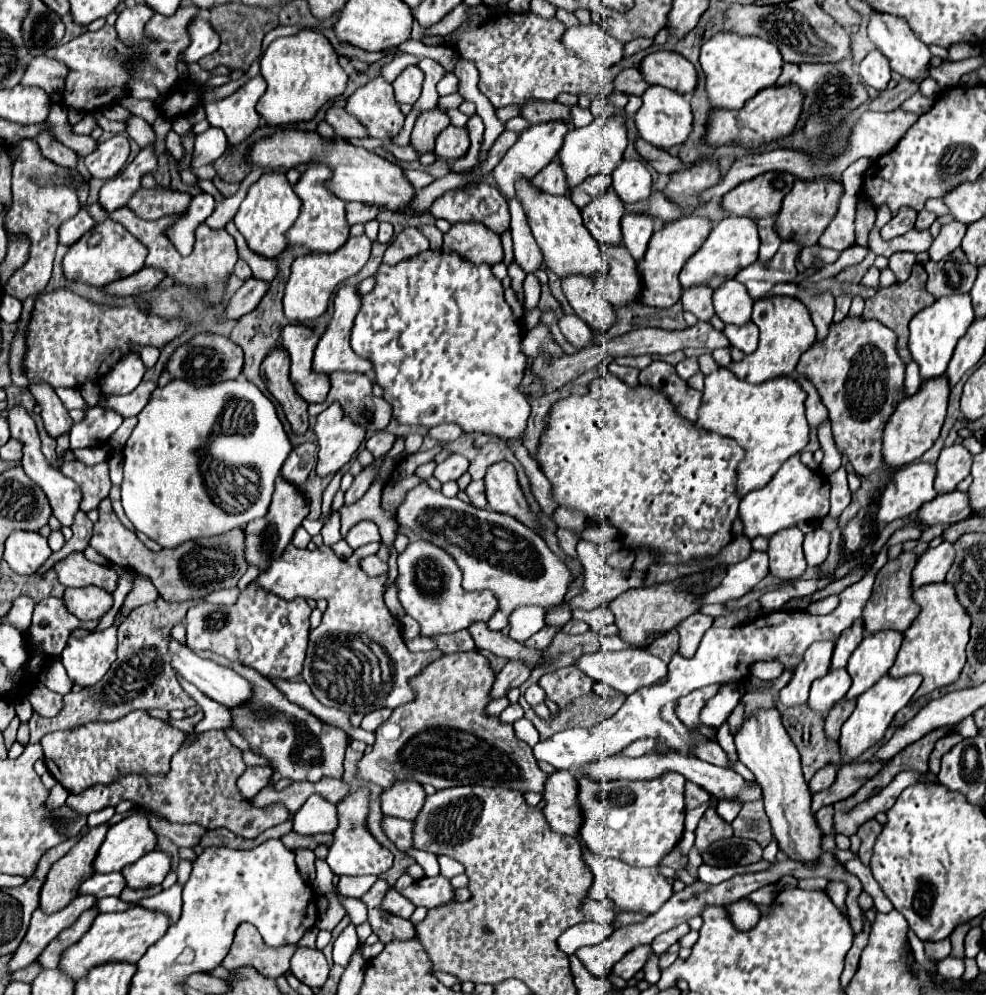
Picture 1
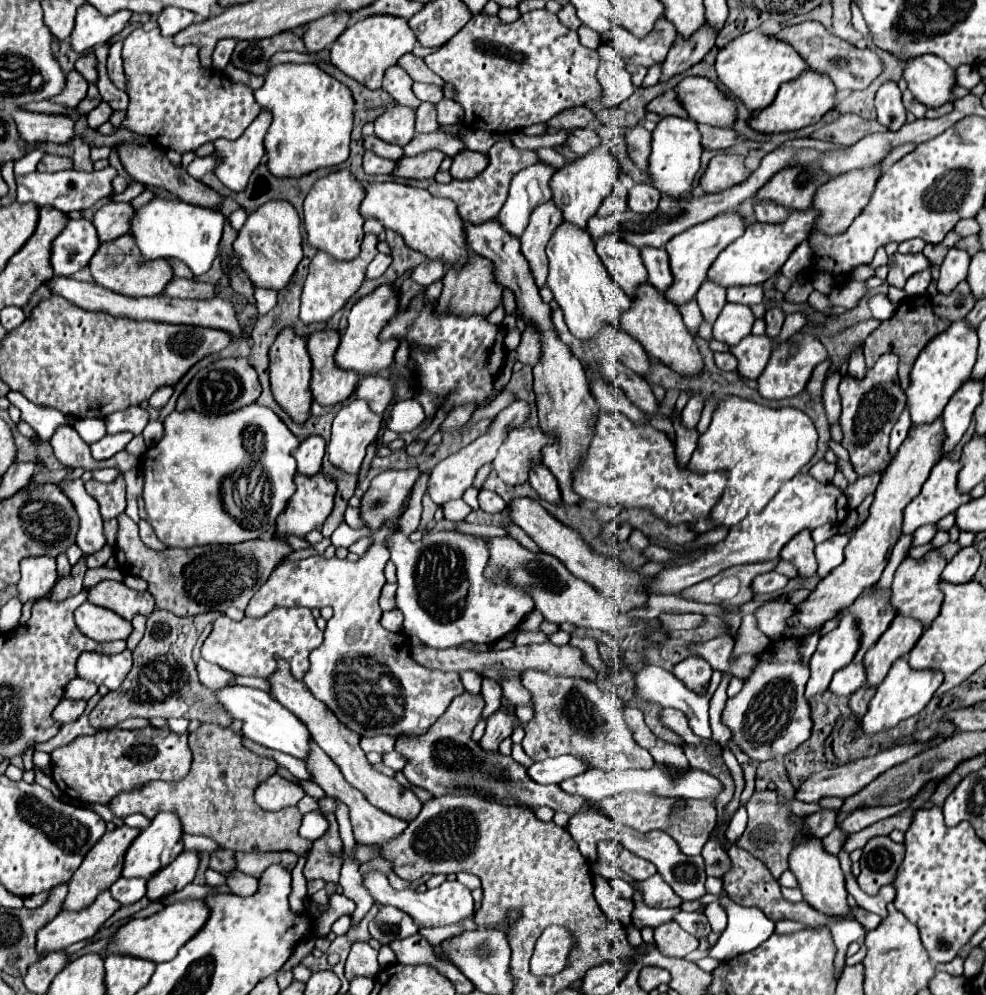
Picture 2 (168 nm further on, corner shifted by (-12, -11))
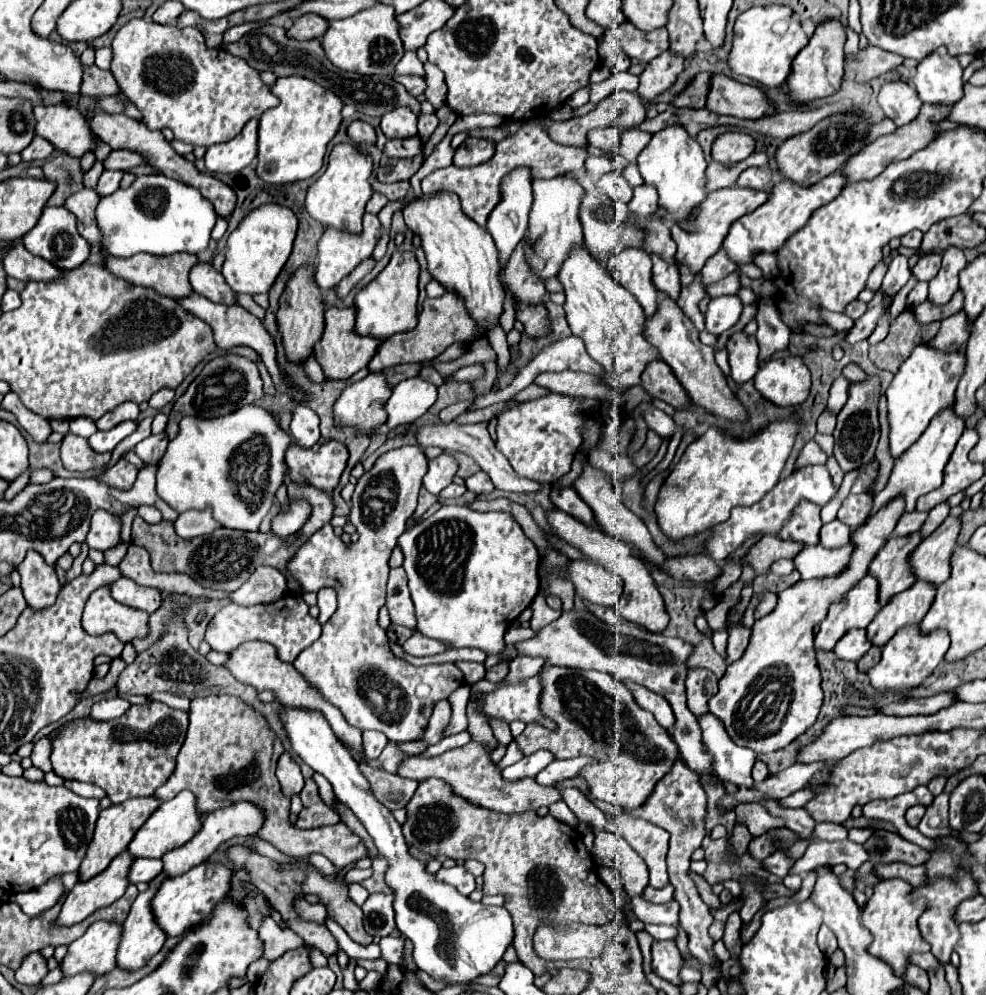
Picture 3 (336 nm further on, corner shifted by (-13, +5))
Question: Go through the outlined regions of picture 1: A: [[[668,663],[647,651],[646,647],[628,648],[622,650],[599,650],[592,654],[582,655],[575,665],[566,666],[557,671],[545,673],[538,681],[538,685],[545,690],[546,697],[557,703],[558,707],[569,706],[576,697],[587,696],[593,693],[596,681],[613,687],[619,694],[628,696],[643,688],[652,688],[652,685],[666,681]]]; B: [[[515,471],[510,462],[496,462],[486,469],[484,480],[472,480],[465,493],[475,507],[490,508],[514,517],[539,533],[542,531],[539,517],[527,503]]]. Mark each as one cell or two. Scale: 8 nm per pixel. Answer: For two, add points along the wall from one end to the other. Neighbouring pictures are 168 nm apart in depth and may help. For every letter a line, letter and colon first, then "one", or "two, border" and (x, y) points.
A: two, border (575, 666), (586, 675), (596, 680)
B: two, border (484, 480), (485, 494), (488, 507)

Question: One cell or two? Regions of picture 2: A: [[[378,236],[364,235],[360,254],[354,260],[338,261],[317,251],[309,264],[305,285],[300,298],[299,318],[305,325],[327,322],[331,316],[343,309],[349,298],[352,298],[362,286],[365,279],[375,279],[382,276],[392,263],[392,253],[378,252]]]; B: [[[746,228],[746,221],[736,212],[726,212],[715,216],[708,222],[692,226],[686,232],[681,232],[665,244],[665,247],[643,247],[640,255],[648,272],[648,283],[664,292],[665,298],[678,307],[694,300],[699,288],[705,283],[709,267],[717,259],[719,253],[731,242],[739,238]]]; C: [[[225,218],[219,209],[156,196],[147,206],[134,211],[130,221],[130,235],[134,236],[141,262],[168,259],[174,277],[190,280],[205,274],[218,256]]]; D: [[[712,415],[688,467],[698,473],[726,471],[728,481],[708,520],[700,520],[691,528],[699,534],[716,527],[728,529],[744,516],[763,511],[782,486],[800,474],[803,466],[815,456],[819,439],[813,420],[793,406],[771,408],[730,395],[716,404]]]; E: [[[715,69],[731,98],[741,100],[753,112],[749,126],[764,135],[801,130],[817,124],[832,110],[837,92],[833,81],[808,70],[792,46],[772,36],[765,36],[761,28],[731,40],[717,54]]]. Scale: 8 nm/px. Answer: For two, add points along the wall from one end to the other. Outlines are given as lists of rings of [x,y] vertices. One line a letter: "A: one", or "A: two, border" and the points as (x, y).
A: two, border (378, 252), (365, 269), (366, 278)
B: two, border (665, 247), (672, 279), (664, 293)
C: two, border (168, 259), (179, 259), (195, 277)
D: one
E: two, border (807, 70), (785, 82), (776, 91), (772, 100), (754, 113)

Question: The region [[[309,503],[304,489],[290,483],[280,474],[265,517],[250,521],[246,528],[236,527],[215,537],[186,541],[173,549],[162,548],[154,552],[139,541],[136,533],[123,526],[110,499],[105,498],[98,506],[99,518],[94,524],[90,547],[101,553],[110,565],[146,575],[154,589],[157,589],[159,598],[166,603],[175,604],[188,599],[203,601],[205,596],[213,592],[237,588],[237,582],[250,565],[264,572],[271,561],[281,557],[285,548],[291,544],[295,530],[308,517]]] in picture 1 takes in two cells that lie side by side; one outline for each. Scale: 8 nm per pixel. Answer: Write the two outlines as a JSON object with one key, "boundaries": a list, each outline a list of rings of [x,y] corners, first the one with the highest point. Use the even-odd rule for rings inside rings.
{"boundaries":[[[[278,475],[276,488],[271,504],[265,517],[250,521],[245,530],[245,556],[249,565],[255,565],[261,572],[269,568],[269,564],[277,557],[281,557],[285,548],[291,544],[293,534],[301,527],[303,520],[309,515],[309,498],[303,488],[294,485]]],[[[109,498],[101,501],[98,511],[99,518],[94,524],[90,547],[101,553],[110,565],[146,575],[154,589],[157,589],[159,598],[166,603],[175,604],[188,599],[203,601],[205,596],[213,592],[237,588],[237,582],[249,569],[245,556],[244,528],[236,527],[215,537],[186,541],[173,549],[162,548],[154,552],[139,541],[136,533],[123,526]]]]}

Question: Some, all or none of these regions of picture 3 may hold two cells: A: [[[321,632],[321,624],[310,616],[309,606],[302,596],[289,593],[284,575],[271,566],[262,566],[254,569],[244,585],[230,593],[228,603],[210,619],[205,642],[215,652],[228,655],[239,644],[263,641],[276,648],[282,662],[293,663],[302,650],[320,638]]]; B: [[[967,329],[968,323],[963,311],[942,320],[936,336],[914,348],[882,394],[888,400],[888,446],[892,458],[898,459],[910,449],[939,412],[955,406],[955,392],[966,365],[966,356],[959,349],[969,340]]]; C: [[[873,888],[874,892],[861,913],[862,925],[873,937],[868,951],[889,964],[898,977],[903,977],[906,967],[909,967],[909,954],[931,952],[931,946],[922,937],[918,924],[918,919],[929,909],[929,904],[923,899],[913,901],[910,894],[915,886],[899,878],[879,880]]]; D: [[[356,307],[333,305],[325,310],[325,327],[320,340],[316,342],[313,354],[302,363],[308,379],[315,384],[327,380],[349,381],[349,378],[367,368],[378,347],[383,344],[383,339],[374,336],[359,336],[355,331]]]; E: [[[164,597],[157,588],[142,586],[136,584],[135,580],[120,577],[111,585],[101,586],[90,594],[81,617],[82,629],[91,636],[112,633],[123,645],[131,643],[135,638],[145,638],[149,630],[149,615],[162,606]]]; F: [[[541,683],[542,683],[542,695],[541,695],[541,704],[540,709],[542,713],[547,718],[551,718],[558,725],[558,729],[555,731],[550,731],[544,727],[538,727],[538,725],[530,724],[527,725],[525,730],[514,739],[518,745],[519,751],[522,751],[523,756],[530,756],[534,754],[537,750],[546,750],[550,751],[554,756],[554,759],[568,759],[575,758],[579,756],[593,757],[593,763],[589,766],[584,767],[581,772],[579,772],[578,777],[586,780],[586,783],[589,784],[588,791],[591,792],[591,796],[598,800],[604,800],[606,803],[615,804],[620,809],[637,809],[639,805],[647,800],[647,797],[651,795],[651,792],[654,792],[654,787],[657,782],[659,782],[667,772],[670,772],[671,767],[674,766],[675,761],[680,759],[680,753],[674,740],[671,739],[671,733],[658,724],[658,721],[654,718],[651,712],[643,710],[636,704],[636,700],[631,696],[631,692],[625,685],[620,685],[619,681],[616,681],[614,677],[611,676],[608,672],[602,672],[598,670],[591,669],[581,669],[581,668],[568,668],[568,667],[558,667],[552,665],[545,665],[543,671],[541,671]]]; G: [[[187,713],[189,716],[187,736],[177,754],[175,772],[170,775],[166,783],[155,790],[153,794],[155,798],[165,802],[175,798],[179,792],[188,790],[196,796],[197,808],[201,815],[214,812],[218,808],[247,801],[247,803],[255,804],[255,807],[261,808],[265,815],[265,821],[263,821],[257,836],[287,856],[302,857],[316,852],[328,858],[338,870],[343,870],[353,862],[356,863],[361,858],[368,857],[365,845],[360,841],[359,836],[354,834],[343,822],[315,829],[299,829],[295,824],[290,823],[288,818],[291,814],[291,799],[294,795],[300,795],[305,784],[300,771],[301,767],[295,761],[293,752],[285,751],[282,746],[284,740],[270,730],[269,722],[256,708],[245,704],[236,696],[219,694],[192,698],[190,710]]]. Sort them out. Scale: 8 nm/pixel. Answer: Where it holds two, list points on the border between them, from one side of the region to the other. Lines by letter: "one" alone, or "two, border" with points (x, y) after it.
A: two, border (288, 593), (284, 593), (269, 603), (241, 605), (228, 602)
B: two, border (924, 343), (926, 346), (934, 347), (941, 351), (958, 351)
C: one
D: two, border (313, 354), (320, 366), (326, 378)
E: two, border (110, 585), (110, 594), (118, 602), (142, 609), (148, 615)
F: one
G: two, border (285, 751), (277, 759), (274, 773), (281, 791), (291, 798)

